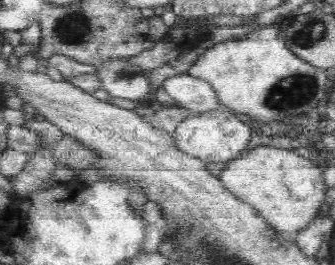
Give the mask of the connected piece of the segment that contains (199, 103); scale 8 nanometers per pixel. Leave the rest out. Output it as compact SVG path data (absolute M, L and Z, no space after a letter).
M188 72L169 77L162 85L179 107L188 108L193 114L203 114L220 107L212 84Z

